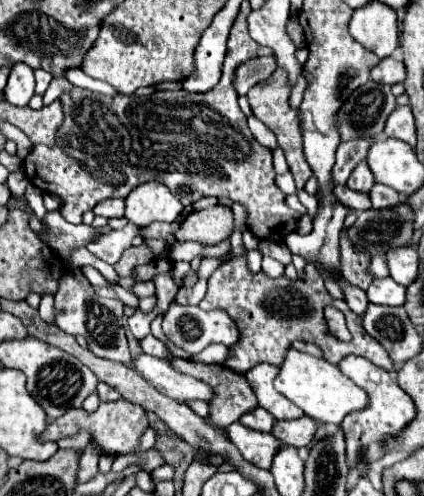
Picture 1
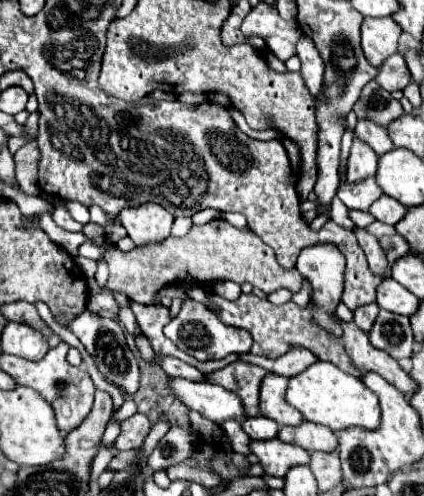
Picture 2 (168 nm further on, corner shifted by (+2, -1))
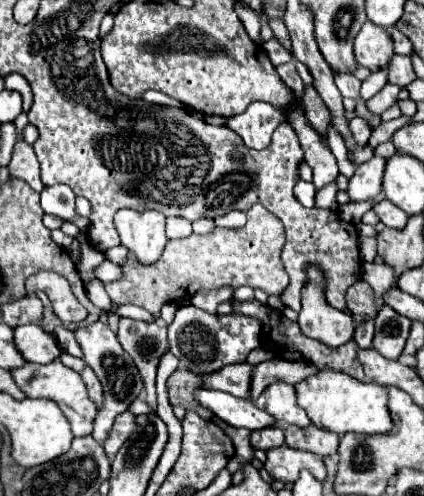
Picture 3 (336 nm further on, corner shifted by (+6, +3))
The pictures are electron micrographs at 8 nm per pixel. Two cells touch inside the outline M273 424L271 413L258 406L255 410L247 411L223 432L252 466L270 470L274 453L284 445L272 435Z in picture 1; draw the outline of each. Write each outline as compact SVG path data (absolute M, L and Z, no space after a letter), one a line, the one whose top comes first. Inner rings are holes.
M258 406L255 407L255 410L247 411L247 414L243 414L238 422L245 427L249 427L249 429L269 433L273 428L274 417L269 411Z
M239 422L231 423L223 432L244 459L261 469L270 470L274 453L284 445L271 432L255 431Z

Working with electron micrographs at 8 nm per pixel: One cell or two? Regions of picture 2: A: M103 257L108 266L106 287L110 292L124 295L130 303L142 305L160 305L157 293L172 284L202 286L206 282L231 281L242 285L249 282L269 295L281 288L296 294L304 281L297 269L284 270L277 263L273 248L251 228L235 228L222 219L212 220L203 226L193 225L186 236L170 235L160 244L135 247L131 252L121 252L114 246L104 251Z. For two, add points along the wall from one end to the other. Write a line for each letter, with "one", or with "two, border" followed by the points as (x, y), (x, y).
A: one

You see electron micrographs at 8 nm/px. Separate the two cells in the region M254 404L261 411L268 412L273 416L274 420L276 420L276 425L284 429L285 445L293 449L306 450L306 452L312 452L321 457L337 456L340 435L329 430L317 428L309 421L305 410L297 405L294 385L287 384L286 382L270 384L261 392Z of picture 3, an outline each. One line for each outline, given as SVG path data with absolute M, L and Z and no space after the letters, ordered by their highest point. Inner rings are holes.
M275 382L267 386L254 404L273 416L278 427L295 425L306 428L312 424L305 410L297 405L294 385L286 382Z
M311 424L306 428L290 425L284 429L285 445L299 450L306 450L321 457L337 456L340 435L322 430Z

